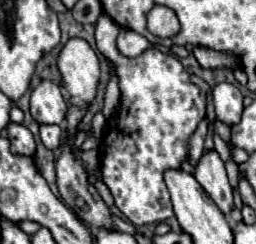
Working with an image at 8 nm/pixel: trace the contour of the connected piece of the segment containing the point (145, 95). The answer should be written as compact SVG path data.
M102 16L95 24L95 41L99 52L110 58L116 68L118 68L118 78L120 78L120 106L114 116L106 120L106 136L102 138L100 144L100 174L102 182L108 186L108 190L114 196L114 202L118 210L134 224L134 226L144 226L144 224L160 224L168 218L174 216L172 210L172 200L168 194L168 188L164 184L164 172L170 168L182 168L182 162L188 162L188 138L196 132L198 122L206 114L206 94L200 90L196 84L190 82L188 72L184 66L170 54L164 54L160 50L148 48L136 58L129 58L118 54L116 50L116 39L120 32L120 26L110 20L110 16Z

